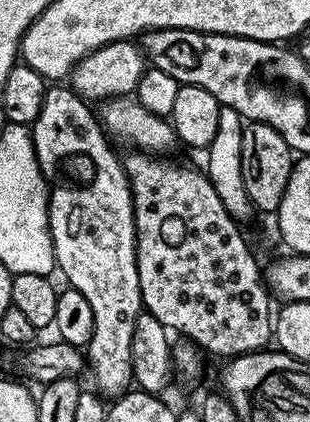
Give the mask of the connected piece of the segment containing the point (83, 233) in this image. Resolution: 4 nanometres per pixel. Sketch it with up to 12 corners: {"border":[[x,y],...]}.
{"border":[[48,87],[31,141],[55,263],[93,310],[94,387],[133,384],[131,183],[92,105]]}

